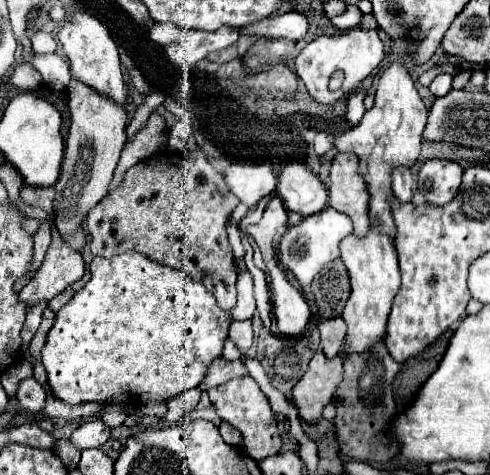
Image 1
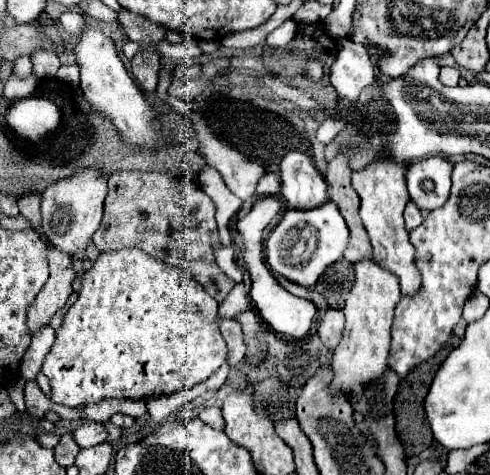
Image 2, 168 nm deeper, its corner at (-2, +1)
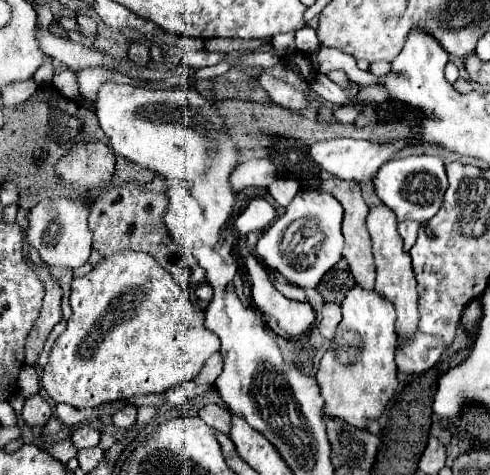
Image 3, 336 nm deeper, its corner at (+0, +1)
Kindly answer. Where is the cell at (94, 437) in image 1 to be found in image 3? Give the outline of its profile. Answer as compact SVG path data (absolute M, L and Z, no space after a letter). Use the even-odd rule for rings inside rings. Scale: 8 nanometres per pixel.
M80 425L72 431L72 441L76 449L84 449L84 447L94 447L100 441L100 433L98 429L90 427L90 425Z

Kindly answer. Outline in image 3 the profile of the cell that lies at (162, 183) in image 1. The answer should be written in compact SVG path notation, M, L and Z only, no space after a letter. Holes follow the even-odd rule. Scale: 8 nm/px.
M124 183L120 187L108 185L92 203L92 213L88 219L88 227L92 231L92 247L104 257L110 257L122 249L144 251L152 255L180 285L196 287L206 283L206 271L200 269L192 255L184 253L184 249L174 243L170 233L166 233L166 225L162 225L166 205L168 197L164 193L144 189L144 183Z

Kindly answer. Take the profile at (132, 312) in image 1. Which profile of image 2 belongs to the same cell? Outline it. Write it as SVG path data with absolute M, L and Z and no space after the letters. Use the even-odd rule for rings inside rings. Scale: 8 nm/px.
M120 249L120 251L110 251L110 253L102 253L96 261L94 267L90 271L84 273L82 277L82 287L78 291L78 301L68 309L62 327L56 331L56 343L52 347L52 351L48 353L42 373L50 379L50 399L54 403L60 405L68 405L68 407L84 407L90 403L98 403L102 399L148 399L148 397L160 397L160 395L170 395L174 391L192 387L200 381L206 381L220 365L226 363L226 341L220 335L220 329L216 325L216 317L218 317L218 303L202 289L202 285L194 279L188 277L184 271L174 269L170 265L164 265L160 261L156 261L154 257L146 255L142 249ZM190 305L196 305L198 311L190 311Z

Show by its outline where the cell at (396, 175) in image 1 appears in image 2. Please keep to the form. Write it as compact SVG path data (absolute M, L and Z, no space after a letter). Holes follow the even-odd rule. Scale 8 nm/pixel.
M408 203L406 211L404 211L404 219L406 219L406 229L412 231L422 223L422 213L420 213L420 209L416 209L416 205Z

